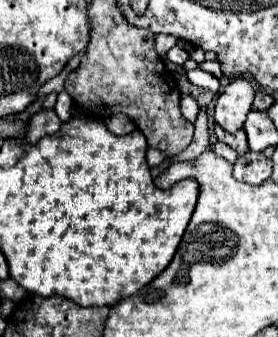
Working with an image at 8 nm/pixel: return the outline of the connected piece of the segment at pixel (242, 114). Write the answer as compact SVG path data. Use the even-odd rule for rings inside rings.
M240 77L232 79L216 99L214 107L216 123L228 133L236 133L238 129L242 129L252 109L252 99L254 99L252 85Z

